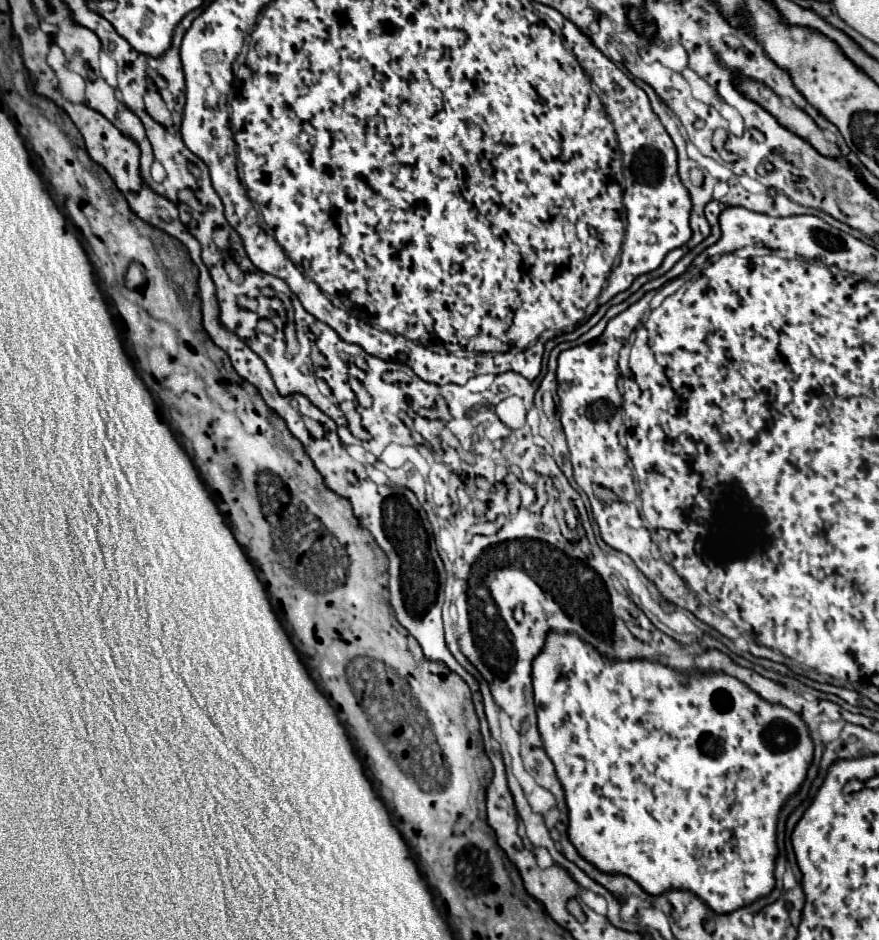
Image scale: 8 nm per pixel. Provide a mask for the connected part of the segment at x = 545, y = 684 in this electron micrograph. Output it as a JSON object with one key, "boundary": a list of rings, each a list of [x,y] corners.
{"boundary":[[[556,632],[548,634],[544,650],[536,656],[532,664],[532,682],[538,712],[538,730],[542,736],[544,750],[554,762],[556,774],[566,792],[566,804],[570,814],[568,836],[580,856],[584,856],[602,872],[630,876],[648,894],[662,894],[672,888],[680,890],[688,888],[704,902],[708,902],[708,906],[712,906],[712,910],[716,910],[718,914],[728,914],[740,906],[754,902],[760,896],[770,894],[770,890],[774,888],[774,858],[778,854],[776,848],[778,812],[784,800],[794,792],[798,792],[800,784],[806,778],[806,770],[808,764],[812,762],[814,752],[808,728],[796,712],[784,706],[764,702],[756,692],[748,690],[748,686],[744,686],[740,680],[728,674],[712,672],[686,676],[652,660],[612,662],[608,658],[600,658],[600,654],[592,650],[592,646],[588,646],[574,634],[556,634]]]}

